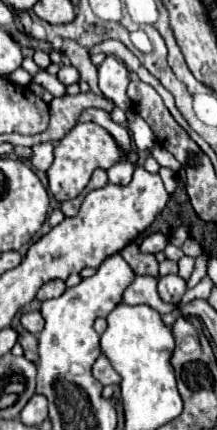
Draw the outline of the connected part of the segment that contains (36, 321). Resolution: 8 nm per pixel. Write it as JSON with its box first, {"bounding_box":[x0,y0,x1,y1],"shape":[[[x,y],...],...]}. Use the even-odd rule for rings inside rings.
{"bounding_box":[21,311,43,335],"shape":[[[29,311],[29,313],[23,313],[21,315],[21,325],[27,329],[27,331],[31,331],[33,335],[37,335],[39,331],[41,331],[41,327],[43,327],[43,317],[41,317],[41,313],[39,311]]]}

